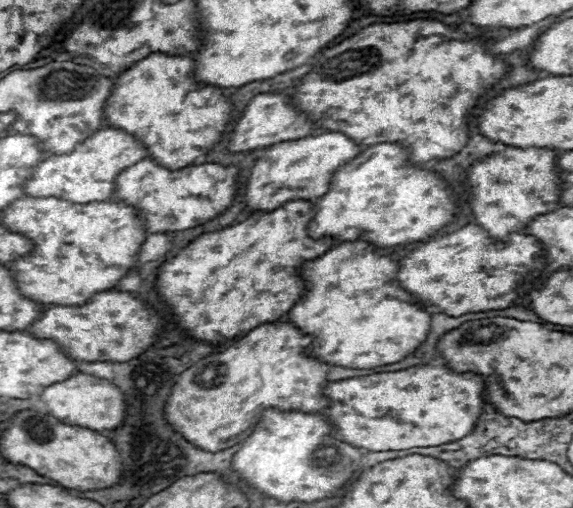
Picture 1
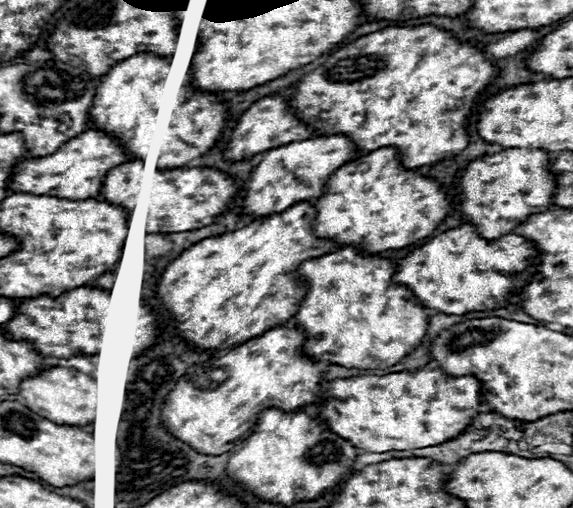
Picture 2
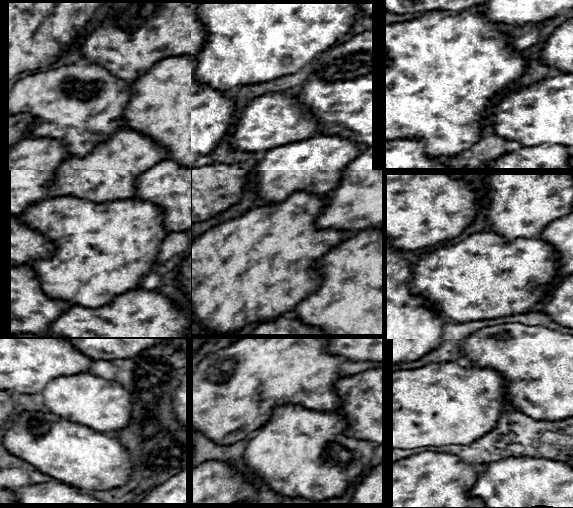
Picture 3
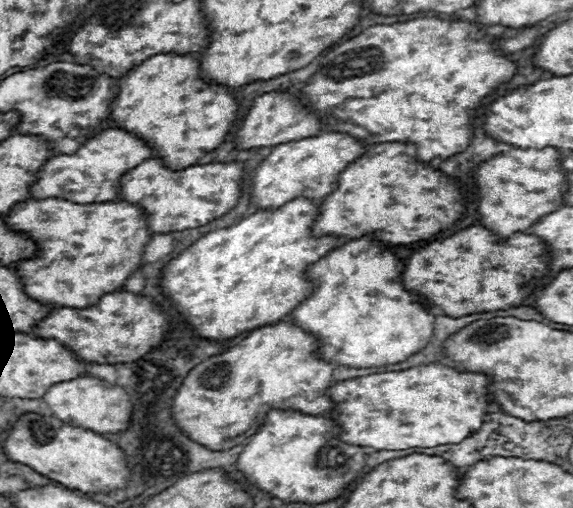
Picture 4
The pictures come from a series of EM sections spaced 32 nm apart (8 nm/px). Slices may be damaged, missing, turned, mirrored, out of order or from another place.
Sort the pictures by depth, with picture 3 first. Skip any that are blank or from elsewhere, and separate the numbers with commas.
3, 4, 1, 2

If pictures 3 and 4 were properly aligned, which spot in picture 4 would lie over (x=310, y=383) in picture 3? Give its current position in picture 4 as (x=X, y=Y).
(x=308, y=389)

